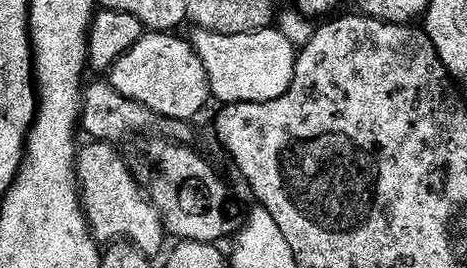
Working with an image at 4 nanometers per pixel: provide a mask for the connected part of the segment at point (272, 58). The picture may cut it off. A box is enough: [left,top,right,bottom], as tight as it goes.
[191,27,298,106]

